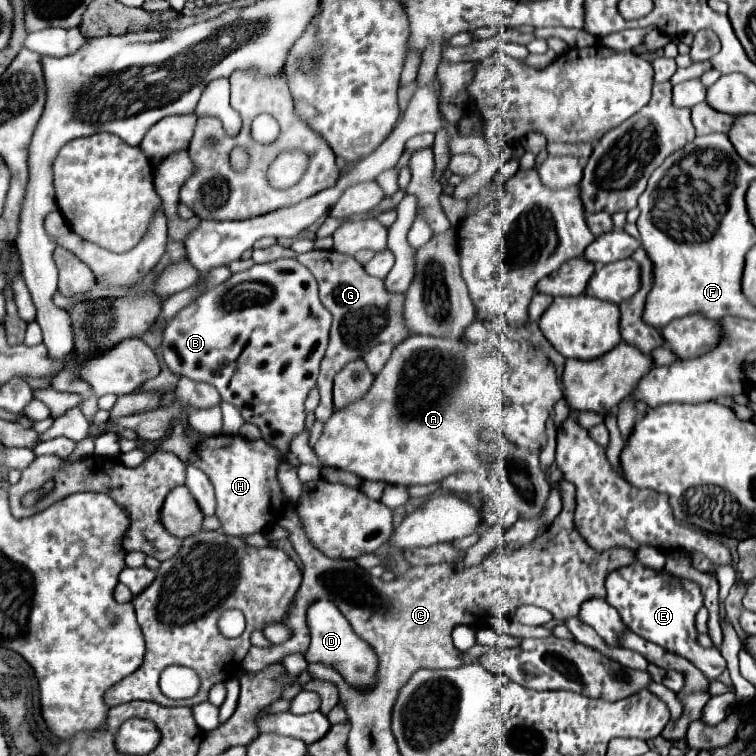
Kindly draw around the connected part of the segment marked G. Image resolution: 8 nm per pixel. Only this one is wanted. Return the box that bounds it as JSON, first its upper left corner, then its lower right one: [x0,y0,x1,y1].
[251,244,409,422]

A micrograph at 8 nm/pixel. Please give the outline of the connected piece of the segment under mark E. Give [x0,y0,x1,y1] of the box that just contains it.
[605,562,725,680]

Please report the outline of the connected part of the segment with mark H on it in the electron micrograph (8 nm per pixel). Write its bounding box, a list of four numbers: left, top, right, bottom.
[191,434,283,536]

